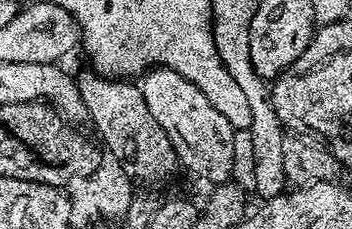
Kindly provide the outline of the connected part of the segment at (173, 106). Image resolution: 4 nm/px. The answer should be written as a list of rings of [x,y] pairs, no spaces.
[[[154,67],[140,78],[139,84],[151,115],[155,115],[159,127],[167,131],[178,162],[208,183],[228,182],[232,178],[229,176],[233,173],[233,160],[237,157],[237,145],[233,142],[235,130],[215,107],[211,107],[207,95],[173,69]]]

